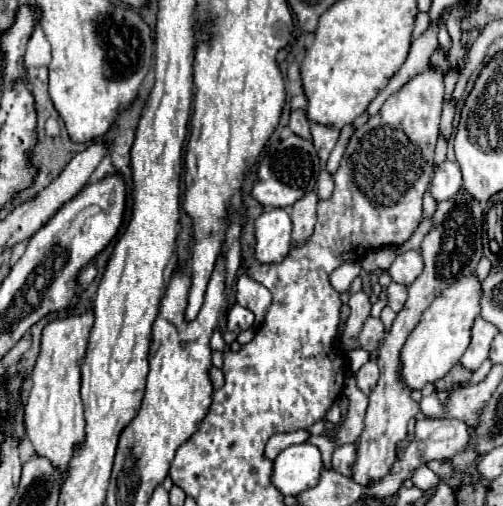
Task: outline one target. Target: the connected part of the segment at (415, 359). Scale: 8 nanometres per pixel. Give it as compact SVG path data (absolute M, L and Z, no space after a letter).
M471 274L461 278L457 284L445 288L445 292L441 292L423 312L419 324L409 334L399 356L401 362L399 380L409 392L423 390L425 384L433 384L461 360L471 340L471 332L469 332L471 324L479 316L479 300L481 300L481 284Z

